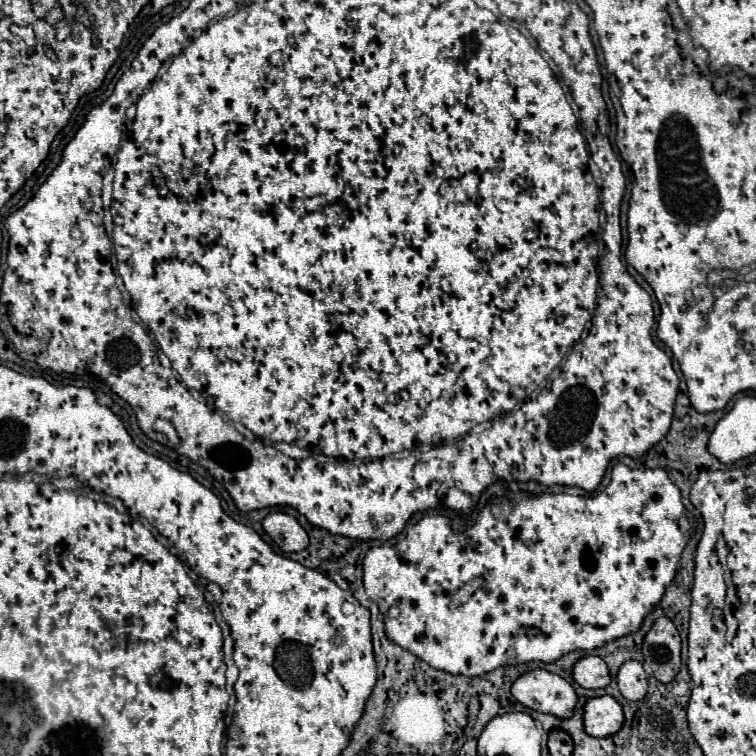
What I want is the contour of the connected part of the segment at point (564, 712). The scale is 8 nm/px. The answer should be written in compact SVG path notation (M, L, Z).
M544 668L520 674L512 684L512 696L532 710L562 718L570 716L576 704L574 688L564 678Z

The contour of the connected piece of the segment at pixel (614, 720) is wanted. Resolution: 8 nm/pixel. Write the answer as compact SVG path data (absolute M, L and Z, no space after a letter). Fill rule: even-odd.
M608 694L588 698L584 704L584 732L596 738L612 736L624 722L622 706Z

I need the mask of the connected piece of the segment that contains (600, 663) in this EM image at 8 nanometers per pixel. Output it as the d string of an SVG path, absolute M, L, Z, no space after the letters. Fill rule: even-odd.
M584 656L574 664L572 678L584 688L604 688L610 682L608 668L600 656Z

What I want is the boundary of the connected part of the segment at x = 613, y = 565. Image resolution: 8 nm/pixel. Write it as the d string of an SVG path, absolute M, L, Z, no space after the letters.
M616 464L610 484L600 494L594 494L594 498L570 494L542 494L538 498L522 496L522 500L514 504L512 512L504 520L498 520L490 512L490 508L484 508L476 524L464 534L454 534L446 516L424 516L418 524L412 526L412 532L408 532L408 536L404 538L404 552L386 544L368 550L368 554L364 556L364 588L370 600L378 604L386 624L386 636L394 644L402 646L404 650L412 652L434 668L462 676L478 676L504 664L522 664L532 660L554 662L566 652L600 648L614 638L636 632L650 608L662 598L664 588L672 582L678 570L680 554L688 542L688 533L693 528L694 522L682 504L680 490L672 484L664 470L630 470L624 464Z

